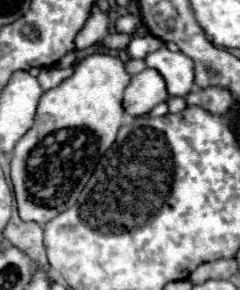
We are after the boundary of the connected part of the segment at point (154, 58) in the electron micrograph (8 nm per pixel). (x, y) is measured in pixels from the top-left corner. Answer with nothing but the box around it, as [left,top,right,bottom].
[145,43,195,97]

